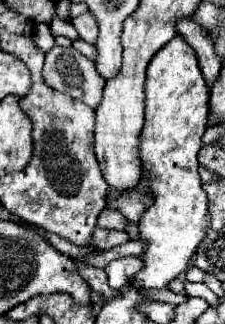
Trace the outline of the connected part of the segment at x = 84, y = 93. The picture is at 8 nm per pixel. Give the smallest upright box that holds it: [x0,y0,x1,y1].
[43,46,105,110]

